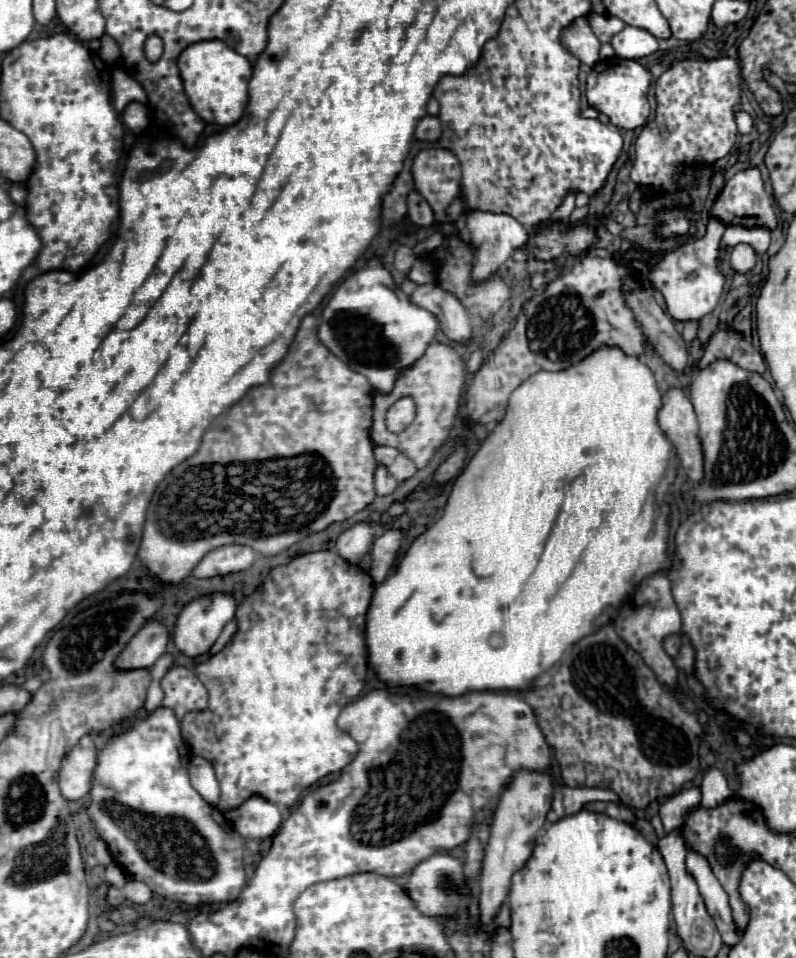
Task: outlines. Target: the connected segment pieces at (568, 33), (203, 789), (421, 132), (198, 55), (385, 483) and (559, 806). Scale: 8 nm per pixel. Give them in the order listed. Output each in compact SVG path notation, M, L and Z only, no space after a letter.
M578 17L578 19L574 19L574 23L570 23L570 27L564 27L562 45L574 57L578 57L582 63L586 63L590 67L600 59L598 57L600 43L598 43L596 35L592 33L586 17Z
M192 757L190 759L190 781L194 785L194 789L210 803L216 805L218 797L220 797L220 787L214 775L214 767L210 761L202 759L202 757Z
M426 115L426 117L418 123L414 137L420 139L420 141L436 141L436 139L440 137L440 133L442 133L440 121L438 121L436 117L432 117L432 115Z
M200 41L182 51L178 67L190 105L202 121L228 127L242 117L248 103L248 83L252 75L252 65L246 57L232 51L222 41Z
M378 465L376 471L374 471L374 487L376 487L376 493L378 495L390 495L394 489L396 489L398 481L386 471L386 467Z
M556 787L552 809L548 813L548 821L554 823L566 815L578 813L586 803L594 801L618 801L618 795L610 789L590 789L590 787Z

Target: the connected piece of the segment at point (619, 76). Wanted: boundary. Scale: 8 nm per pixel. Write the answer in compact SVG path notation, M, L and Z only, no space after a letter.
M602 59L592 67L592 73L586 81L586 99L588 105L596 111L608 115L610 123L620 129L636 129L642 127L648 119L648 87L650 87L650 71L646 71L638 61L628 59Z

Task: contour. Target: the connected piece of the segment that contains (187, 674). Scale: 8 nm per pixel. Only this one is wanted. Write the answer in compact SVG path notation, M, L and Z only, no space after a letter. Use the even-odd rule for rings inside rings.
M172 667L162 679L164 707L174 709L178 719L188 711L198 711L208 707L208 691L200 679L186 667ZM200 701L200 703L198 703Z

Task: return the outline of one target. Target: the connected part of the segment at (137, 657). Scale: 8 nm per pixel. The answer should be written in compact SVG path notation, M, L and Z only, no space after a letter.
M148 621L116 657L114 667L118 667L118 671L150 669L156 663L156 659L166 651L166 643L166 627L158 621Z

